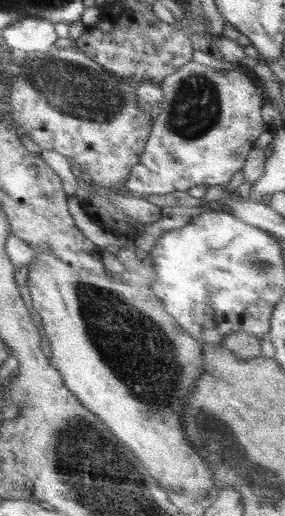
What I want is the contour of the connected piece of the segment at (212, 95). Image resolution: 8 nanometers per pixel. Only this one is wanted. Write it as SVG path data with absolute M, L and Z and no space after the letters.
M189 61L161 84L163 102L154 117L152 132L145 144L140 162L132 170L125 189L137 196L187 191L193 186L224 185L241 170L254 142L266 130L262 120L262 92L248 76L236 70L214 70Z

